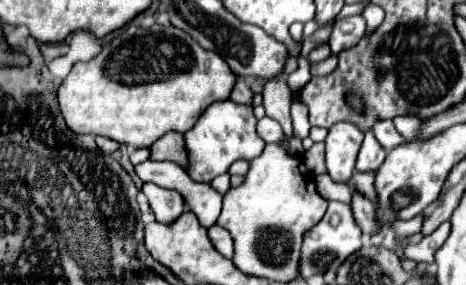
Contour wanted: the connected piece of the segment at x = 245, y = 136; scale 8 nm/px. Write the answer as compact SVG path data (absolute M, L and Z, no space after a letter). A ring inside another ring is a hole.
M232 101L210 105L206 113L198 119L198 123L190 131L186 131L182 137L184 137L184 145L188 153L186 173L194 181L202 181L202 183L210 183L216 175L226 173L228 167L238 159L250 161L258 157L266 145L256 133L256 117L252 113L252 107L236 105ZM214 121L220 121L220 123L216 125Z

